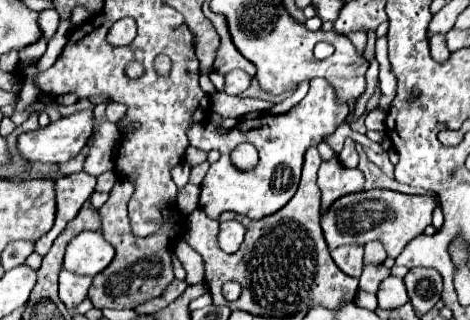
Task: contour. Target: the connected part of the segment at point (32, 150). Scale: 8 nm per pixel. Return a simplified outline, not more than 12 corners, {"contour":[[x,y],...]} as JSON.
{"contour":[[93,113],[17,137],[29,163],[65,163],[85,145]]}

